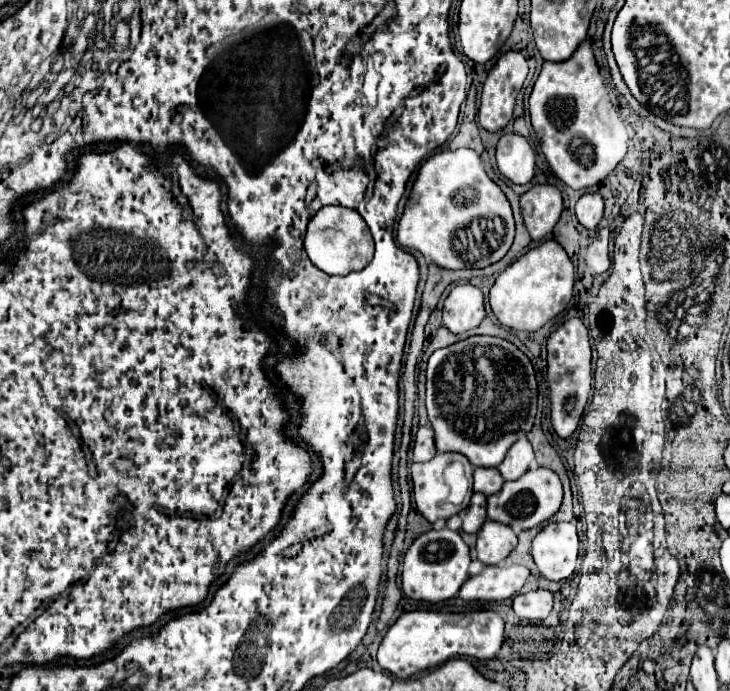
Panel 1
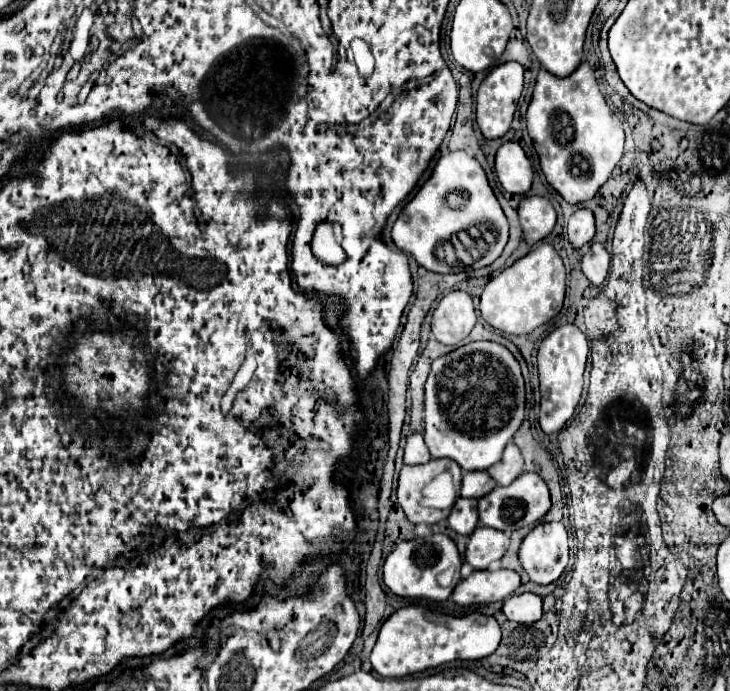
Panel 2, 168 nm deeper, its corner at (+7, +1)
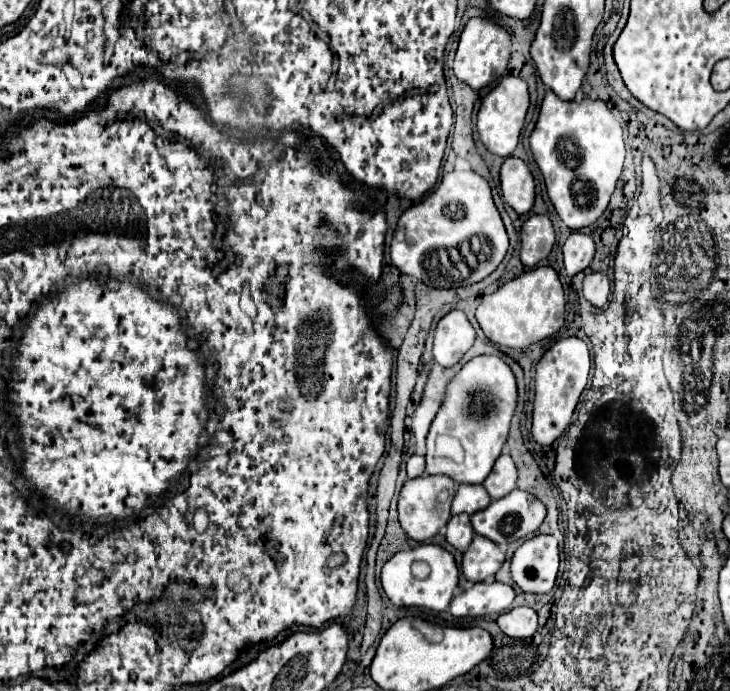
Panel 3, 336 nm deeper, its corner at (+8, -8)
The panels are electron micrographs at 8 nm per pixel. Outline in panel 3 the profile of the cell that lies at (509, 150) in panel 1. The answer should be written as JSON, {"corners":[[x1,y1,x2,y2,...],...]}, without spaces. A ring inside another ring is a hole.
{"corners":[[508,156,500,168,500,186,504,200,518,212,528,214,534,204,534,178,528,166,516,158]]}

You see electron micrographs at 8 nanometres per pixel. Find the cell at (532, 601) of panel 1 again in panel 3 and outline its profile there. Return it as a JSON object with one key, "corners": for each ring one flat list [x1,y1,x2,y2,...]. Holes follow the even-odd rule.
{"corners":[[528,606,512,608,500,614,496,622,500,630,510,638,530,638,538,630,538,614]]}

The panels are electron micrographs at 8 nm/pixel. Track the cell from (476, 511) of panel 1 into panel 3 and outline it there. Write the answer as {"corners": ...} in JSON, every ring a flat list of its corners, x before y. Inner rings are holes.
{"corners":[[456,514,448,520,448,526,446,526,446,540,458,548,458,550,466,550,470,546,474,538,474,528,470,524,470,516,468,514]]}

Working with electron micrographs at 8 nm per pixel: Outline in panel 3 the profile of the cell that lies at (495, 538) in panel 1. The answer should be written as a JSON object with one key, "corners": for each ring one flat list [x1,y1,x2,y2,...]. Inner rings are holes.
{"corners":[[474,536,470,548,464,552,462,574,470,582,484,582,488,576,494,576,504,564,504,552,492,540,484,536]]}

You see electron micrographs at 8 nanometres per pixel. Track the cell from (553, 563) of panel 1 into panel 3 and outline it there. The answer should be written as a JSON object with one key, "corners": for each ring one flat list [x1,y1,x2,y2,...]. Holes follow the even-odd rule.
{"corners":[[538,534,516,548,512,556,512,578,524,590,532,594,548,594,558,576,560,564,558,540,554,536]]}

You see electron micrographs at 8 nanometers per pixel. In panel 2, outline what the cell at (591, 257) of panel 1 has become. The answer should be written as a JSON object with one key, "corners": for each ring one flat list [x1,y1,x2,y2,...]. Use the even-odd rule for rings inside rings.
{"corners":[[593,243,581,259,581,269,591,285,599,287,609,275,609,253,601,243]]}

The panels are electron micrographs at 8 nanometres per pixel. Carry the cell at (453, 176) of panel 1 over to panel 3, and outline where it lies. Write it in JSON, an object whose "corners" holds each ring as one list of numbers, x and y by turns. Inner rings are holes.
{"corners":[[452,170,444,174,442,182,436,186,434,192,430,192,424,200,408,208,400,220,398,228,392,236,392,246,390,246,390,258,398,266,400,272,408,276,416,276,418,280,424,280,428,286,434,288,448,288,450,284,442,282,436,278,436,274,428,272,428,262,430,254,436,252,438,248,450,248,458,246,464,240,470,240,474,234,488,238,492,244,492,264,482,264,480,266,480,278,478,282,489,276,496,270,496,266,504,260,508,252,508,236,500,218,500,212,496,210,490,194,488,182,476,174,474,170]]}

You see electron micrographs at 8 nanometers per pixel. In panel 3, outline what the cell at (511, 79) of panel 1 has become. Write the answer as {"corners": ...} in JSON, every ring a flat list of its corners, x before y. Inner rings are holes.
{"corners":[[506,76,500,80,498,86,494,86,486,98,482,100,482,106,478,110,478,120,476,128,480,134,480,142,496,156,510,156,518,144,518,134,524,126,524,116,530,106,530,96,528,96,528,86,522,78,516,76]]}

